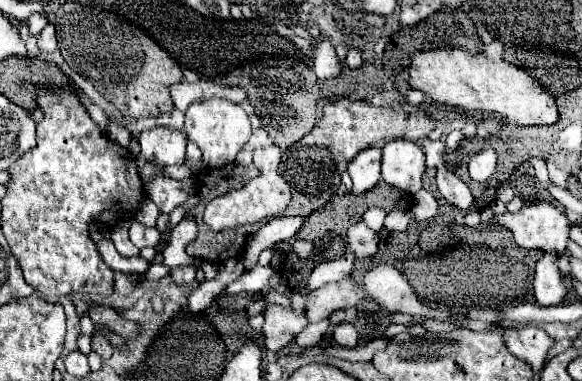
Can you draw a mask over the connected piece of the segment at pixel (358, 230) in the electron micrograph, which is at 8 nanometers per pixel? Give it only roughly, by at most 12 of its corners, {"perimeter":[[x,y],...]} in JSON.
{"perimeter":[[358,220],[348,230],[348,248],[358,256],[378,250],[378,234]]}

